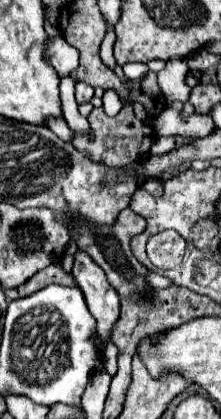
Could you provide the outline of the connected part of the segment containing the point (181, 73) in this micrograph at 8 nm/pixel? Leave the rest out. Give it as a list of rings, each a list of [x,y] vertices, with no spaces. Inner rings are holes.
[[[174,59],[168,61],[168,65],[158,73],[158,85],[164,91],[168,101],[188,101],[190,87],[186,83],[188,75],[188,59]]]

